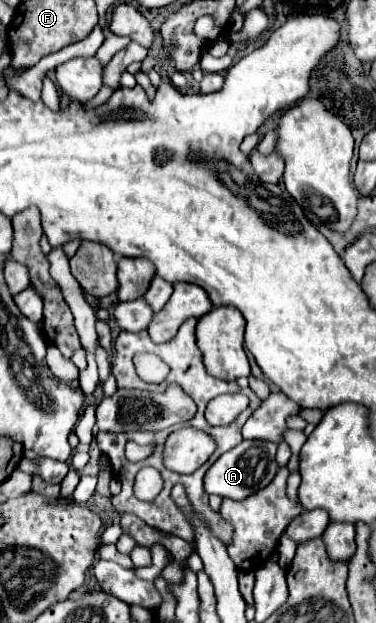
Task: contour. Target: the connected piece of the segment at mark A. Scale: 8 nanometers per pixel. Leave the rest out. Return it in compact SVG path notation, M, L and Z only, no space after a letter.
M242 441L234 449L220 455L220 459L206 471L204 475L204 490L208 495L218 495L226 499L246 499L260 491L274 479L278 467L276 467L276 447L268 445L266 441Z

